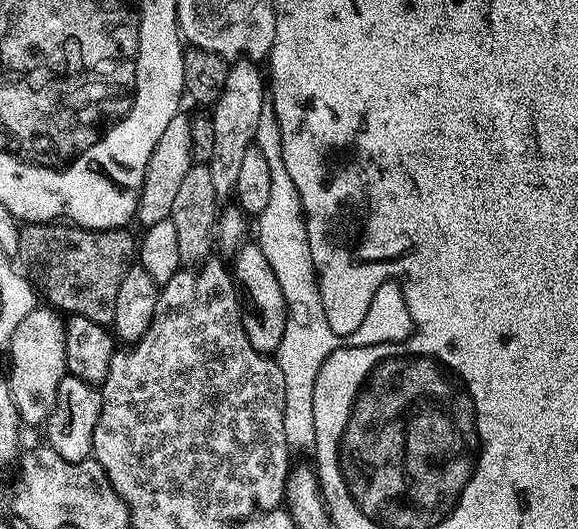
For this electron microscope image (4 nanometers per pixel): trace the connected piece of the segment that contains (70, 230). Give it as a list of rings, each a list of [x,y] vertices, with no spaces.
[[[66,222],[25,223],[19,232],[17,259],[44,290],[51,307],[110,326],[119,285],[136,256],[136,240],[128,232],[124,228],[90,230]]]

